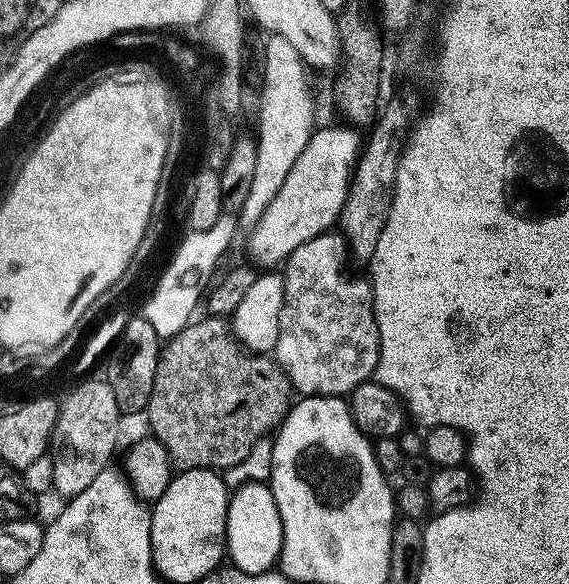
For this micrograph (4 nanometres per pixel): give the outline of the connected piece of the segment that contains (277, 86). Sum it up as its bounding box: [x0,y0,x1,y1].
[240,40,316,233]

